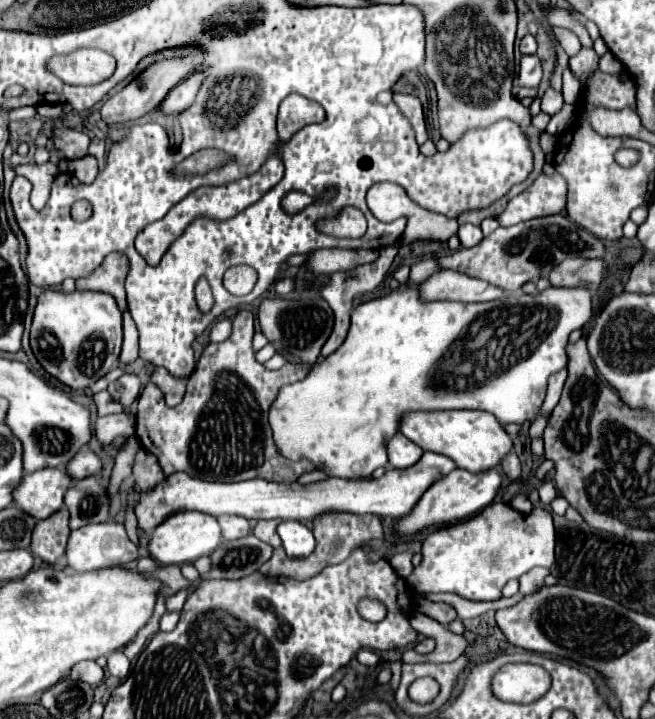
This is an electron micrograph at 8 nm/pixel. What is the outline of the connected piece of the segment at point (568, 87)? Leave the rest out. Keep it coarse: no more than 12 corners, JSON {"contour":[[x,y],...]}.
{"contour":[[564,70],[564,102],[578,106],[580,84],[570,72]]}

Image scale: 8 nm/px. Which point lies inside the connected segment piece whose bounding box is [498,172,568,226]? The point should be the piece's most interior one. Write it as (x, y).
(547, 196)

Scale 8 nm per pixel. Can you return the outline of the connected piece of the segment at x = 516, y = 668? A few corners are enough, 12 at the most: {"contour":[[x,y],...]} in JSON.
{"contour":[[508,663],[491,689],[504,702],[534,702],[550,688],[544,668]]}

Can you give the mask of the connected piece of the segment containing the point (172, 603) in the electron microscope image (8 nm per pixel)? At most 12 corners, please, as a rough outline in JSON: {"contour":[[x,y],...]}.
{"contour":[[182,588],[180,592],[166,598],[168,612],[172,610],[180,612],[188,590]]}

